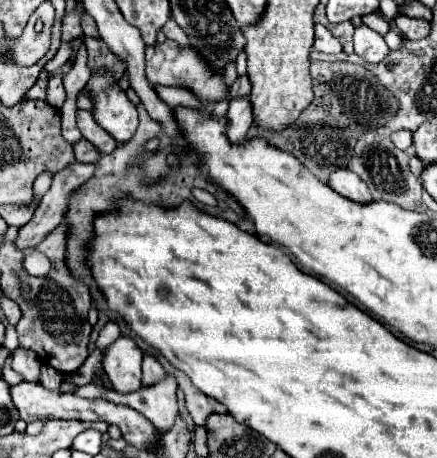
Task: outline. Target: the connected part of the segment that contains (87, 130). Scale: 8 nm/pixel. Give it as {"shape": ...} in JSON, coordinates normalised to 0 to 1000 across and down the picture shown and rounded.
{"shape":[[[178,242],[178,282],[192,303],[201,303],[229,334],[256,334],[270,317],[265,308],[215,264],[211,242]]]}

